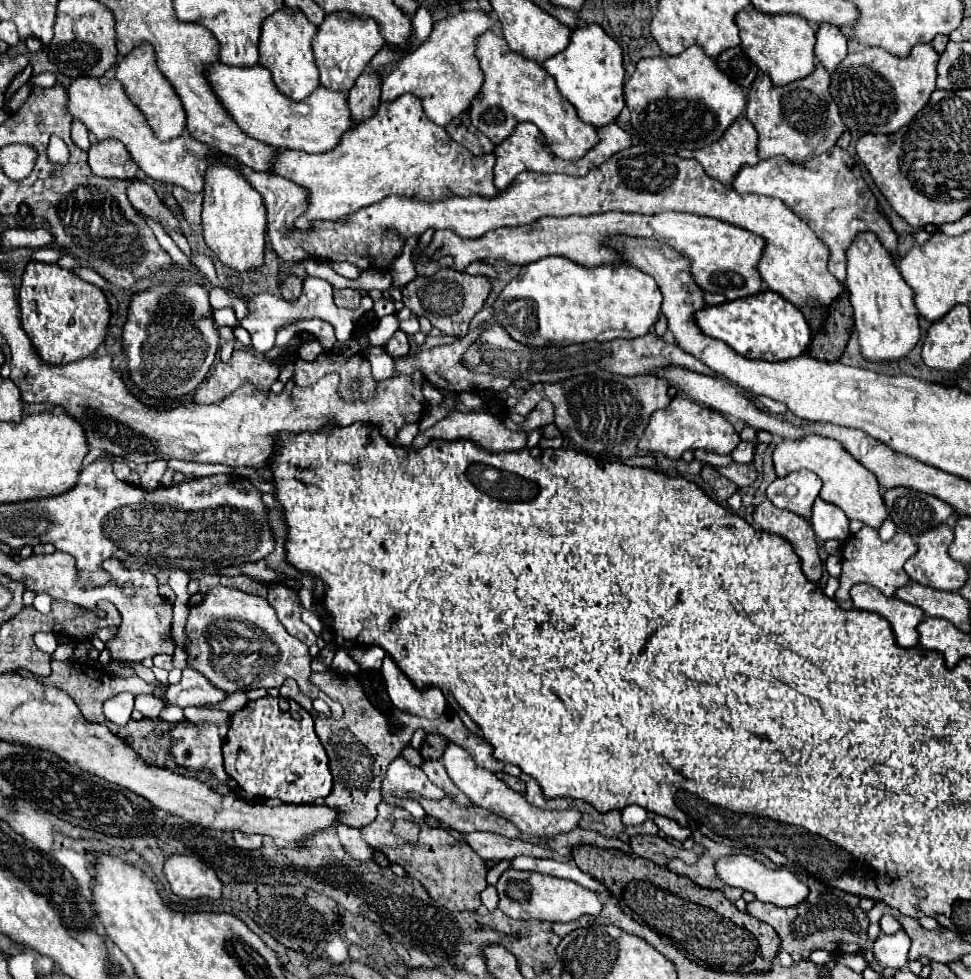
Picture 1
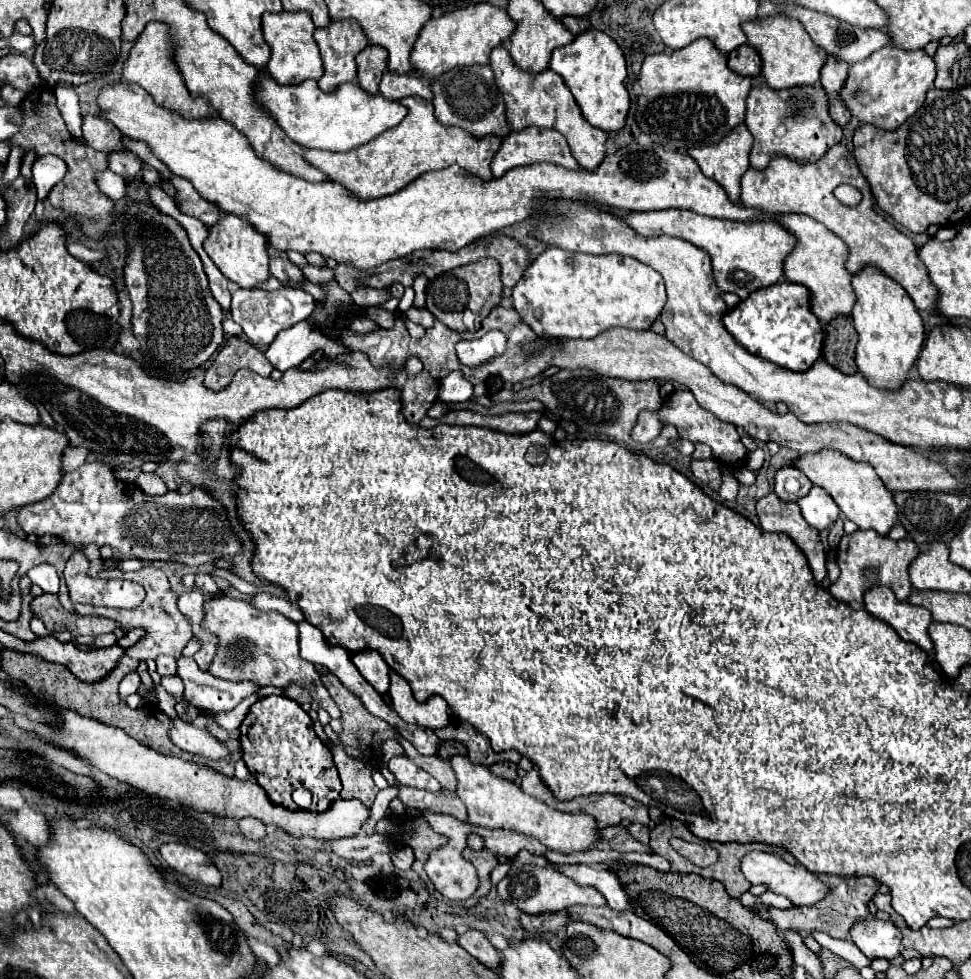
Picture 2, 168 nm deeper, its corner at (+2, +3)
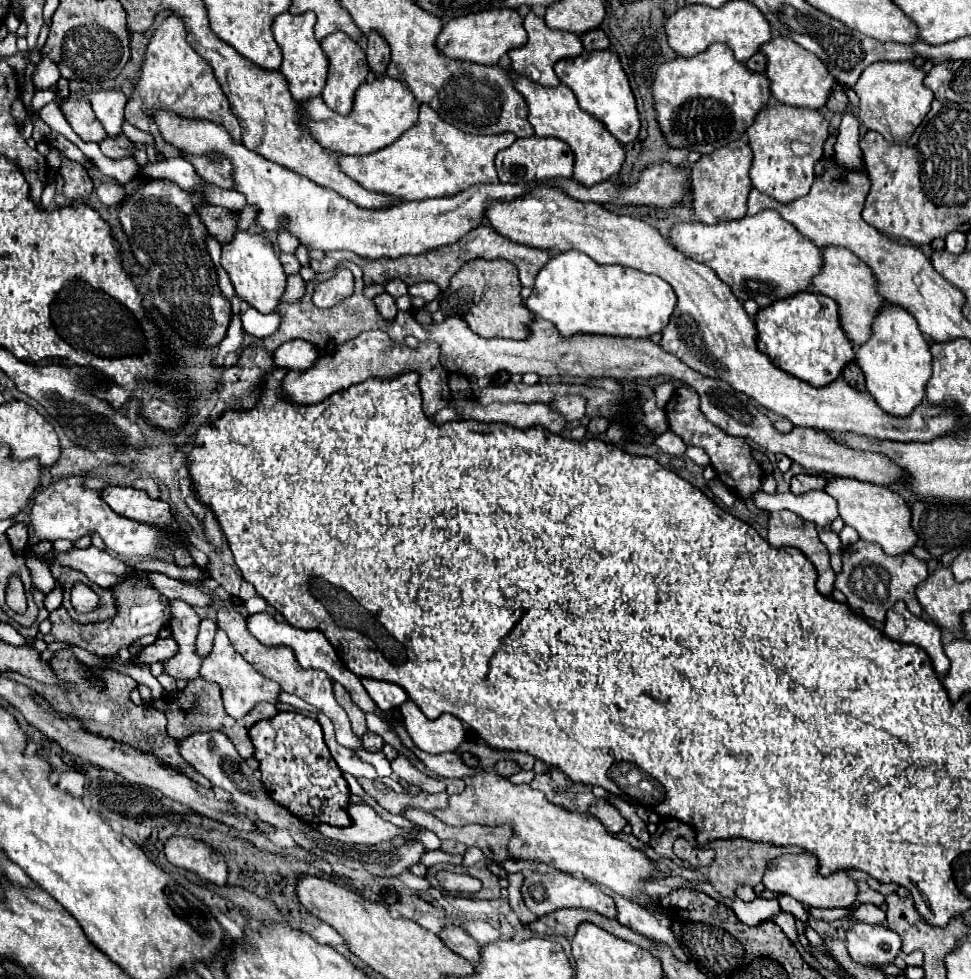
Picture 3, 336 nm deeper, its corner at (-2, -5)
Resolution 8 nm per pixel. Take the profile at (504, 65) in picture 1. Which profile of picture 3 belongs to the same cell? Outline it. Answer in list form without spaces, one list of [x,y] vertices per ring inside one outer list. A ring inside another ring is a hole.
[[[512,72],[512,76],[514,76],[518,92],[526,98],[528,120],[534,126],[536,136],[554,136],[554,138],[564,140],[572,148],[572,152],[576,156],[572,178],[578,184],[594,186],[594,184],[614,178],[620,172],[620,168],[624,164],[622,144],[604,128],[604,124],[600,124],[596,118],[588,116],[582,108],[578,108],[578,100],[568,86],[560,84],[556,88],[546,88],[516,72]]]

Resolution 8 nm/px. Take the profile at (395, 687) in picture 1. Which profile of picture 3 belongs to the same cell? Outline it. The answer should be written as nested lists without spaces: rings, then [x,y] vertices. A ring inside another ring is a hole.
[[[412,700],[400,706],[400,712],[404,718],[406,732],[410,734],[416,748],[420,748],[422,752],[428,754],[456,752],[466,738],[464,724],[452,714],[444,714],[436,720],[428,720]]]

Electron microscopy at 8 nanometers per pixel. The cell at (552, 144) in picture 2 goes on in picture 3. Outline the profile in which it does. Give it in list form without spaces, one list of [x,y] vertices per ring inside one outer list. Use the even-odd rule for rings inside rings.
[[[518,138],[510,148],[504,148],[496,154],[496,170],[502,184],[530,184],[530,182],[546,182],[572,178],[574,154],[570,146],[558,138]]]

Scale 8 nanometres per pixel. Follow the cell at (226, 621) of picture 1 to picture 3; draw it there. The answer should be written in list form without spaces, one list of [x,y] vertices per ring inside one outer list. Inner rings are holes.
[[[218,608],[218,626],[228,634],[234,650],[246,660],[250,662],[262,676],[270,678],[270,680],[276,680],[284,692],[288,694],[296,694],[300,696],[302,700],[306,700],[308,704],[312,704],[314,708],[318,708],[320,712],[324,712],[332,724],[334,724],[334,732],[336,732],[336,740],[338,744],[342,744],[344,748],[350,748],[350,750],[364,750],[362,746],[362,740],[352,732],[350,728],[350,720],[346,716],[346,712],[342,710],[342,706],[336,702],[334,698],[334,692],[332,692],[332,680],[328,678],[326,672],[322,670],[304,670],[300,668],[300,664],[296,664],[296,658],[292,654],[290,648],[268,648],[264,644],[260,644],[246,628],[246,618],[242,614],[238,614],[234,608]]]

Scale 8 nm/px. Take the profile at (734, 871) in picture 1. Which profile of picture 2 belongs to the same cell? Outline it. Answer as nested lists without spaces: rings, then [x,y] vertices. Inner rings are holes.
[[[758,850],[748,852],[744,856],[744,860],[740,862],[740,870],[750,884],[766,884],[770,892],[786,896],[790,902],[794,902],[794,906],[812,906],[812,904],[816,904],[816,900],[822,900],[828,894],[828,886],[822,884],[804,866],[800,866],[800,864],[792,866],[792,864],[784,862],[782,858],[768,854],[768,852],[758,852]]]

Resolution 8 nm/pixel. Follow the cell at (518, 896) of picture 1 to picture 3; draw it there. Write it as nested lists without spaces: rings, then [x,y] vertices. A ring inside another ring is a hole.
[[[532,872],[532,874],[528,874],[524,880],[524,886],[522,886],[522,896],[524,896],[524,902],[530,908],[530,912],[534,912],[536,916],[550,914],[558,908],[586,908],[586,910],[594,910],[606,918],[616,918],[616,914],[618,914],[616,904],[610,894],[602,892],[598,886],[594,886],[588,880],[578,880],[572,874],[564,874],[564,872],[548,872],[548,874]]]

